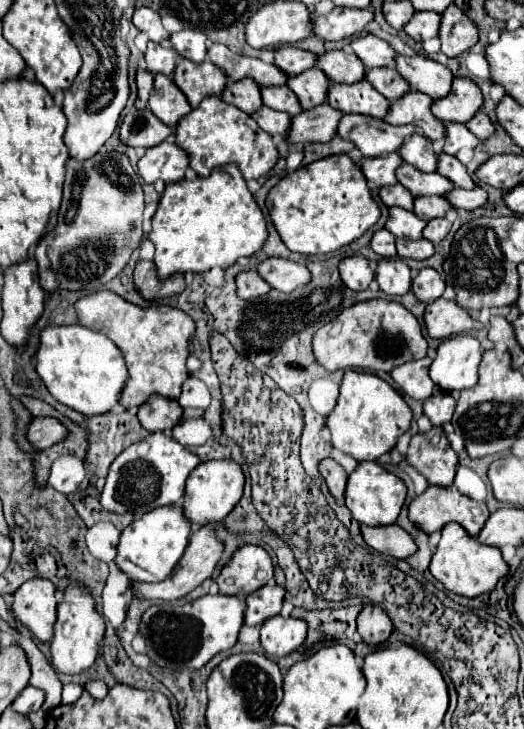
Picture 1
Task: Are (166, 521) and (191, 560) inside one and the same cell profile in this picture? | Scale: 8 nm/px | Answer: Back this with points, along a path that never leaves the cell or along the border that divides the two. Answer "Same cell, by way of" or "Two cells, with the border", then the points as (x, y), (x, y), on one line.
Two cells, with the border (131, 582), (164, 581), (169, 574), (172, 574), (178, 561), (184, 555), (191, 532), (193, 532)

